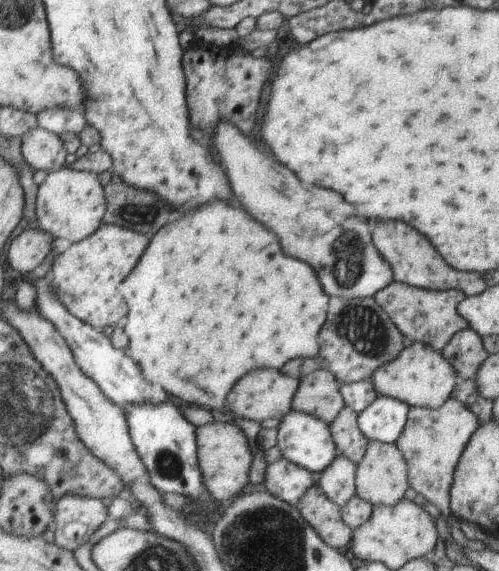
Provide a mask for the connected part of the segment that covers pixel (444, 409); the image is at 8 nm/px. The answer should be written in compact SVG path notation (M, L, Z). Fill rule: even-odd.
M449 397L437 408L413 407L413 412L409 412L409 424L404 425L405 432L400 432L401 440L395 439L394 444L401 448L401 453L405 452L404 459L409 460L408 487L447 516L452 472L465 443L477 428L478 420L462 402Z

